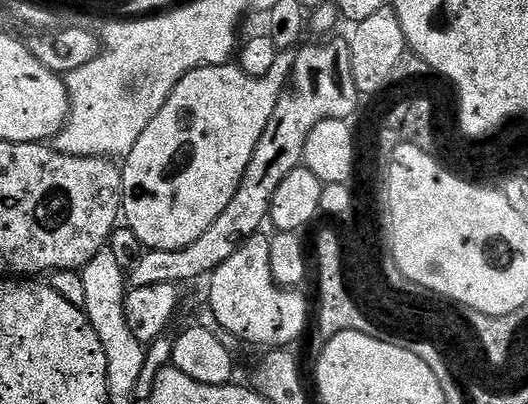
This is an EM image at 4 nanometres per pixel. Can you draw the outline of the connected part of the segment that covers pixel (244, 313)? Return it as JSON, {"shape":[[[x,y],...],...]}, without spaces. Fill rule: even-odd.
{"shape":[[[258,233],[252,235],[250,239],[246,239],[239,249],[235,249],[235,254],[228,261],[223,261],[223,265],[219,265],[219,269],[211,272],[207,279],[207,284],[209,283],[209,301],[207,301],[207,307],[215,313],[216,320],[223,325],[224,329],[227,329],[228,332],[233,333],[235,337],[241,339],[242,344],[249,346],[250,343],[253,347],[261,347],[260,349],[285,349],[293,345],[289,343],[295,342],[304,333],[305,326],[311,323],[311,315],[309,319],[309,303],[300,295],[302,293],[300,290],[280,287],[277,284],[275,277],[271,273],[271,245],[269,244],[269,239],[263,236],[264,234]]]}

